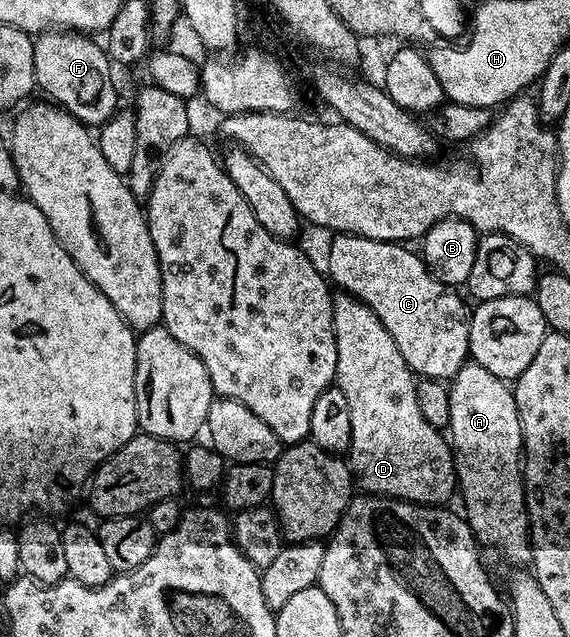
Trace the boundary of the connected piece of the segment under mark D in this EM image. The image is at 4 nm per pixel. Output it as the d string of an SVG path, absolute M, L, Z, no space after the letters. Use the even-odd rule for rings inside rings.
M351 294L333 295L332 324L336 336L336 372L334 382L348 400L352 419L352 440L348 451L348 465L355 483L363 486L365 493L379 498L399 498L402 502L416 502L419 506L441 507L456 494L454 452L447 435L428 424L417 404L417 381L408 368L396 340L388 336L388 328L380 324L376 312Z

